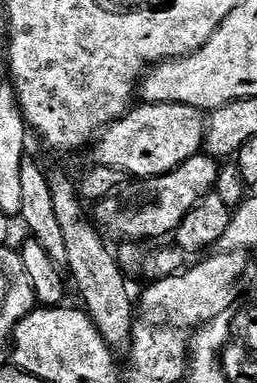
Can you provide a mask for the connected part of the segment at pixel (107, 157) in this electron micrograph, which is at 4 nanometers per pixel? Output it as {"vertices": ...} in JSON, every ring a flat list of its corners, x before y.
{"vertices":[[142,102,104,128,91,150,98,164,125,171,134,180,153,179,171,173,183,161,199,154,205,144,206,122,206,116,195,107]]}

